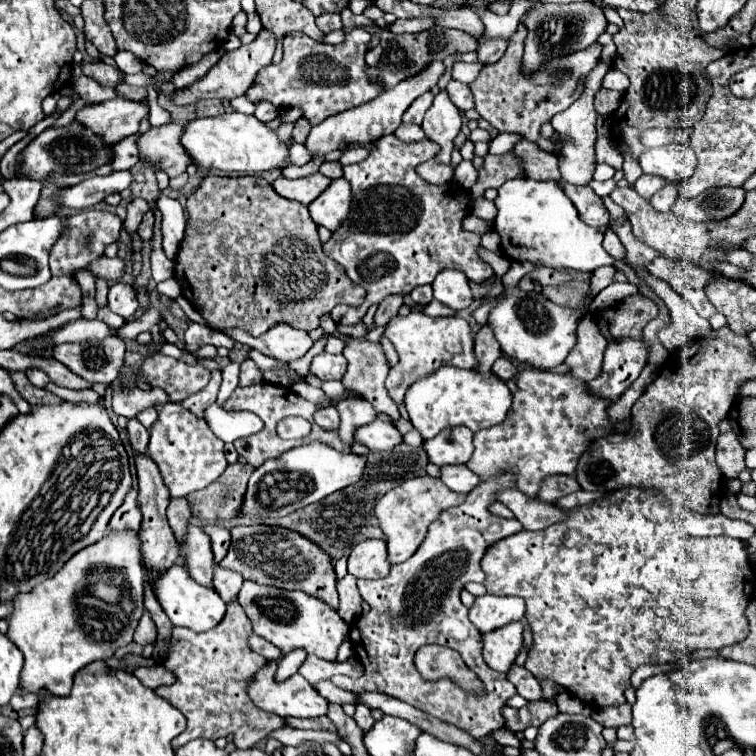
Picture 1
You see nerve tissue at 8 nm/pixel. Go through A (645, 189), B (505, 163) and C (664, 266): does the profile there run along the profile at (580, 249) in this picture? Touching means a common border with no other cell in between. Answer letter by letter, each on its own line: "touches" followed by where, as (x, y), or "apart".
A: apart
B: touches (510, 179)
C: apart

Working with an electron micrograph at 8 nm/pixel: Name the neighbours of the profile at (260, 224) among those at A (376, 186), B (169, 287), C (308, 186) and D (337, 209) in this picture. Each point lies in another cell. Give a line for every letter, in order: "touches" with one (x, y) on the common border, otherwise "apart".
A: touches (347, 276)
B: touches (178, 283)
C: touches (287, 197)
D: touches (311, 217)

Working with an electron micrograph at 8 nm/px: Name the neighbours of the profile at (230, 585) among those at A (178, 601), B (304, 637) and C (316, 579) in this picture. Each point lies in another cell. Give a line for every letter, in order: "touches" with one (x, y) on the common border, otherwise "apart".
A: touches (219, 594)
B: touches (239, 589)
C: touches (233, 570)

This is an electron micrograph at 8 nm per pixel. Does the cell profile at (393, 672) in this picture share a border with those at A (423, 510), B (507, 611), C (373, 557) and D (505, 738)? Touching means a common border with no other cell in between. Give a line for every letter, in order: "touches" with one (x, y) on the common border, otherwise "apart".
A: touches (427, 531)
B: touches (472, 622)
C: touches (376, 578)
D: touches (496, 729)

